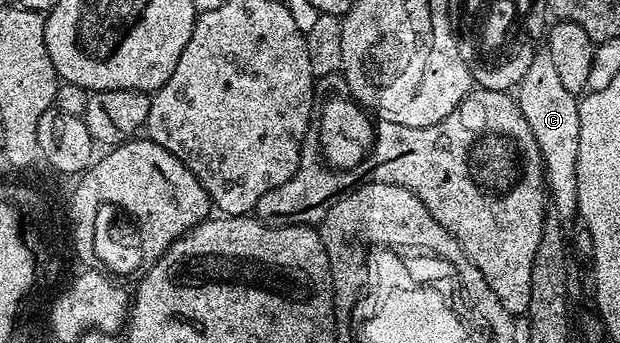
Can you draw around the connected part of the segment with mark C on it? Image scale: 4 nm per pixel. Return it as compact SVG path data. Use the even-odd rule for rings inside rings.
M543 48L538 49L531 60L531 68L515 88L517 106L523 112L527 124L531 124L531 136L539 144L541 159L545 165L547 194L552 209L565 220L577 214L577 165L579 164L579 108L578 95L567 88L551 64L551 56Z

